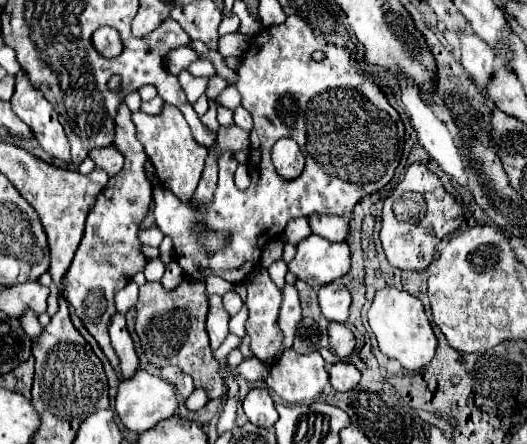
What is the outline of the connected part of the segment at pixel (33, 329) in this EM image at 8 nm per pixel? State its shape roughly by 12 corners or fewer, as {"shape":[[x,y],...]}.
{"shape":[[25,312],[19,318],[29,338],[37,338],[43,326],[35,312]]}

